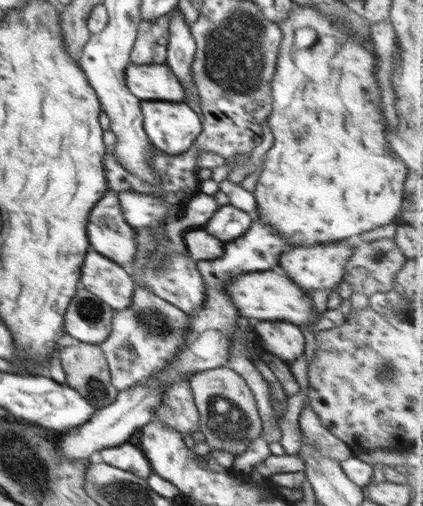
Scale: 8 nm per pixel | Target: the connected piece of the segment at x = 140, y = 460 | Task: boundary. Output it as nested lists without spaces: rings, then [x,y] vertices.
[[[129,441],[118,446],[103,448],[97,456],[97,459],[145,479],[152,472],[149,459],[143,455],[143,451],[139,447],[131,444]]]

